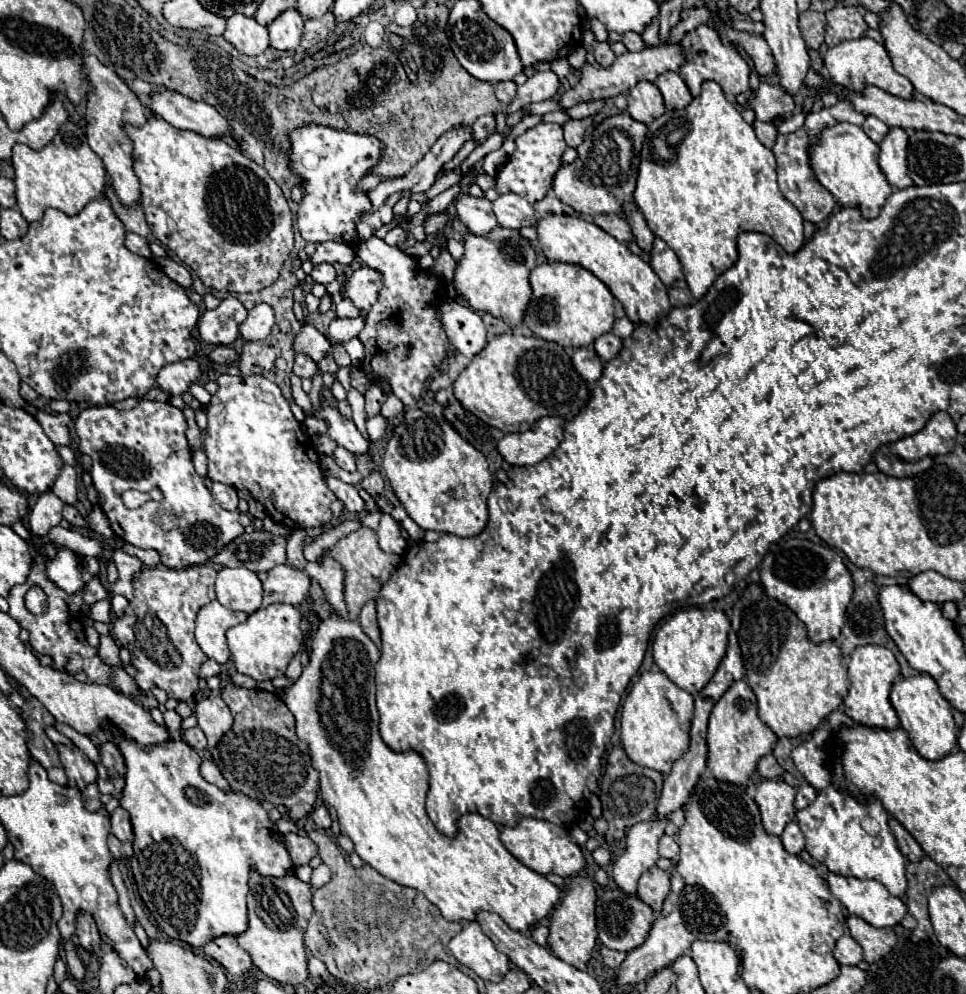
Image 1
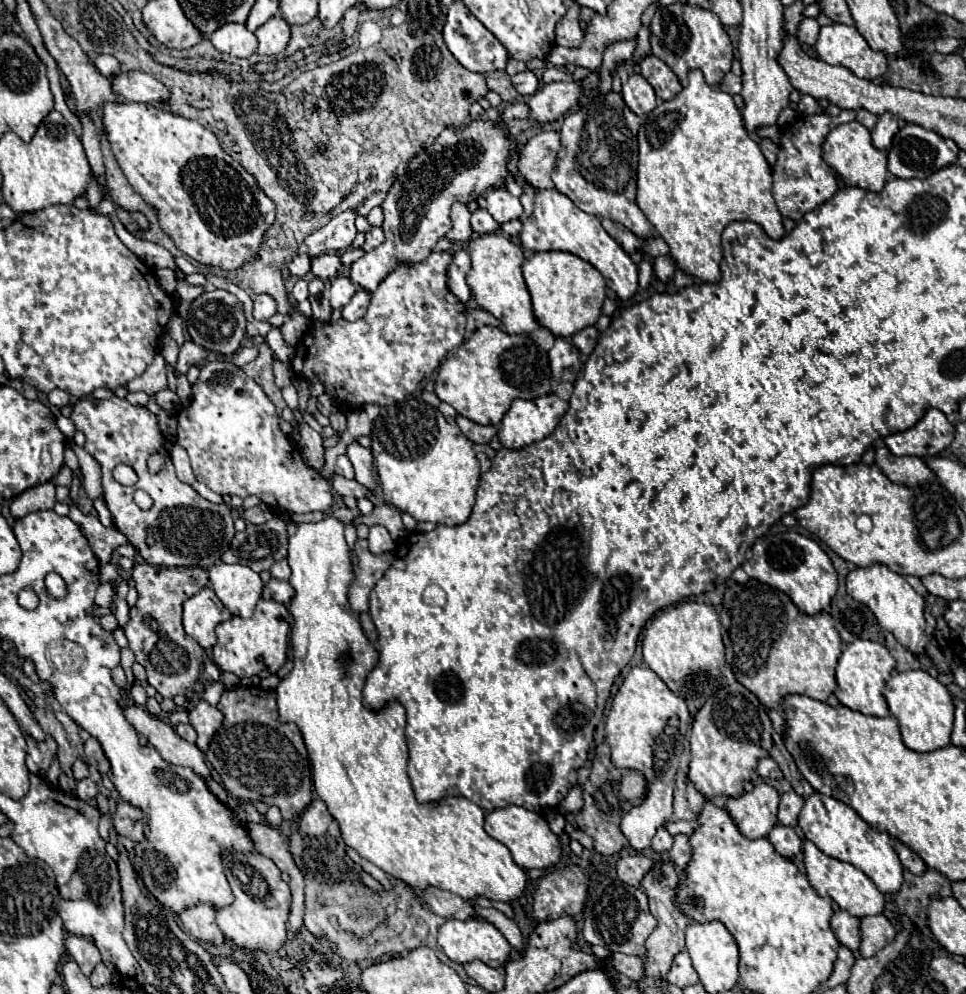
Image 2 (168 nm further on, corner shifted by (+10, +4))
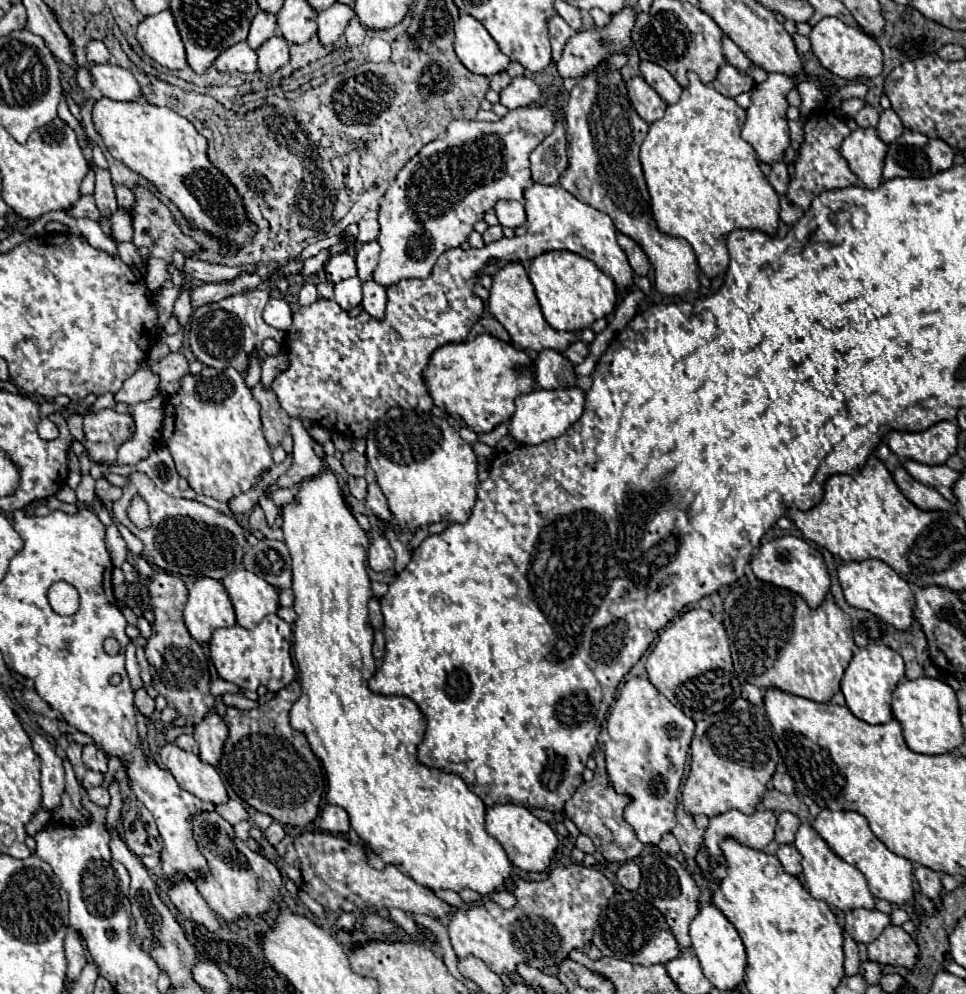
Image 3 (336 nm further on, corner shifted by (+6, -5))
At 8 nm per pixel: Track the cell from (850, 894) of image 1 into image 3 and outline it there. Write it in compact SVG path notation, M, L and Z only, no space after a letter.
M801 824L797 838L795 838L795 848L803 856L803 874L807 888L813 898L825 900L827 904L833 904L839 910L849 910L849 908L871 908L875 910L875 896L871 896L869 886L865 882L865 876L851 864L843 862L839 856L831 852L831 848L813 832L809 824Z

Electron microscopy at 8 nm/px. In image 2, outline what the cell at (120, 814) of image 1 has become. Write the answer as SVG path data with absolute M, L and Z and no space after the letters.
M119 801L117 803L117 811L113 815L113 825L115 831L131 841L143 841L145 839L145 825L143 825L143 813L139 811L139 807L127 803L127 801Z

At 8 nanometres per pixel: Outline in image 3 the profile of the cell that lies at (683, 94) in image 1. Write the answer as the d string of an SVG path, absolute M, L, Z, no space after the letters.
M647 60L641 62L641 74L645 78L645 82L667 102L667 104L675 104L675 100L679 100L683 88L677 84L677 80L665 70L659 68L657 64L651 64Z

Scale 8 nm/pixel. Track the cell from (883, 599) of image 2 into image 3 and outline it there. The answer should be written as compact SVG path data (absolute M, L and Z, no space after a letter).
M863 560L863 562L847 562L839 566L839 582L845 594L845 600L853 608L863 608L879 616L883 622L891 624L895 630L907 632L913 626L913 608L915 596L909 584L885 562L881 560Z

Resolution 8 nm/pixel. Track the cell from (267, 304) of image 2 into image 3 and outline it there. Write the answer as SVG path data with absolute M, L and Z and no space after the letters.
M271 298L263 310L263 320L277 328L277 330L283 330L287 332L287 328L291 326L291 308L285 300L275 300Z

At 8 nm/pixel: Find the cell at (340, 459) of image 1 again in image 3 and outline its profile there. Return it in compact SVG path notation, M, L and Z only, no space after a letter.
M349 478L349 492L357 498L357 500L363 500L365 498L365 494L367 494L367 482L365 482L365 478Z

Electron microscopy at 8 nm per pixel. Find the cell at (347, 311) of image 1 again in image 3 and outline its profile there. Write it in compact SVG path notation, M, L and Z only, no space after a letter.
M349 278L339 284L335 284L335 302L343 310L357 308L361 304L361 280L359 278Z

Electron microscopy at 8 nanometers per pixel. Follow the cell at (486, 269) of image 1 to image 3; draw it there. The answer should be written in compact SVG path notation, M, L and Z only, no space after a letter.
M519 262L505 264L493 276L487 308L503 324L503 328L509 332L513 344L523 348L523 350L541 352L545 348L551 348L551 350L561 352L577 338L577 334L573 334L573 332L557 332L545 322L545 318L541 314L541 308L539 308L539 302L537 302L537 296L535 296L535 290L533 290L533 284L531 284L525 268Z

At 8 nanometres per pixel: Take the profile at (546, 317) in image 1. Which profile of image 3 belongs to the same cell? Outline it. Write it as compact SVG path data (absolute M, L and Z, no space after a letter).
M545 252L541 256L537 256L533 262L531 262L531 268L529 268L529 280L533 282L535 286L535 294L537 294L537 300L539 300L539 306L541 306L541 312L547 320L547 324L559 332L581 332L585 328L589 328L595 320L599 318L605 318L607 314L611 314L615 310L615 284L609 276L605 276L591 260L579 256L579 254L573 254L573 252Z

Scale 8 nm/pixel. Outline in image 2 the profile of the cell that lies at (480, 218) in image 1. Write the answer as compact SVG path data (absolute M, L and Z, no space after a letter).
M477 209L471 215L471 227L473 227L473 233L485 235L485 233L495 233L499 229L499 223L485 209Z

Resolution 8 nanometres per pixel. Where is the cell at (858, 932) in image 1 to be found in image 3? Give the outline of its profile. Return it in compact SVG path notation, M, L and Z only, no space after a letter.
M887 926L875 942L867 944L867 954L871 962L911 968L919 958L919 948L903 928Z

